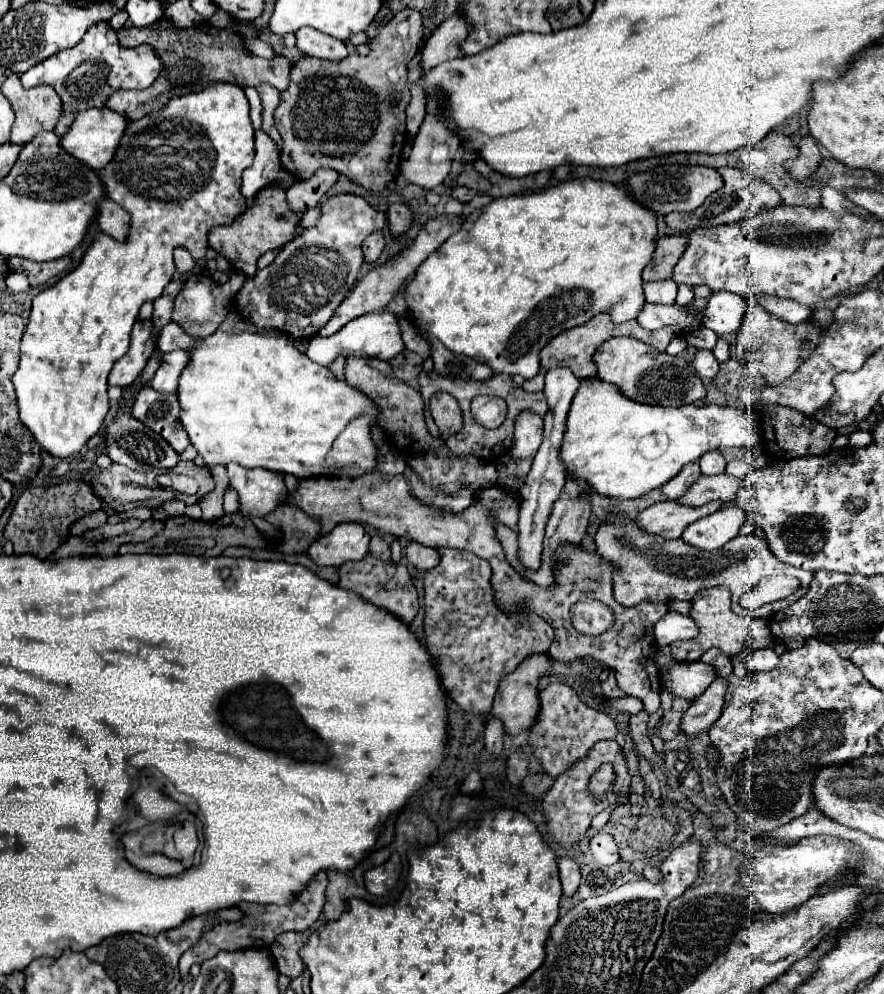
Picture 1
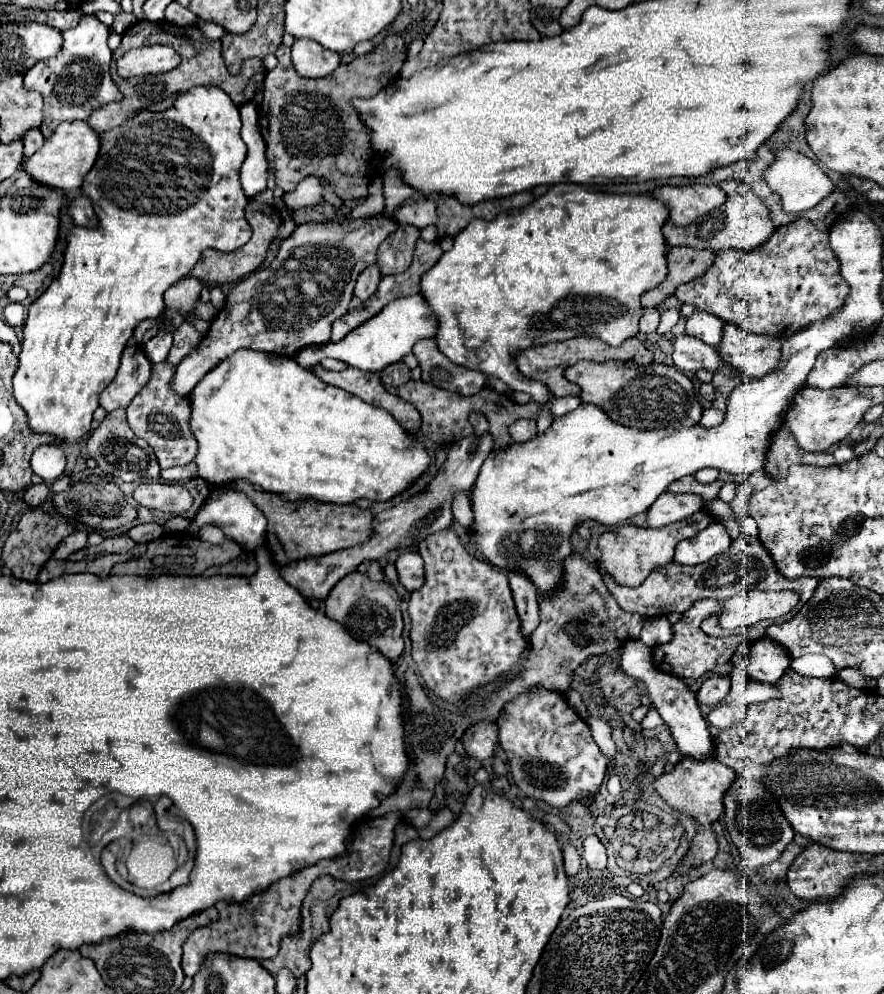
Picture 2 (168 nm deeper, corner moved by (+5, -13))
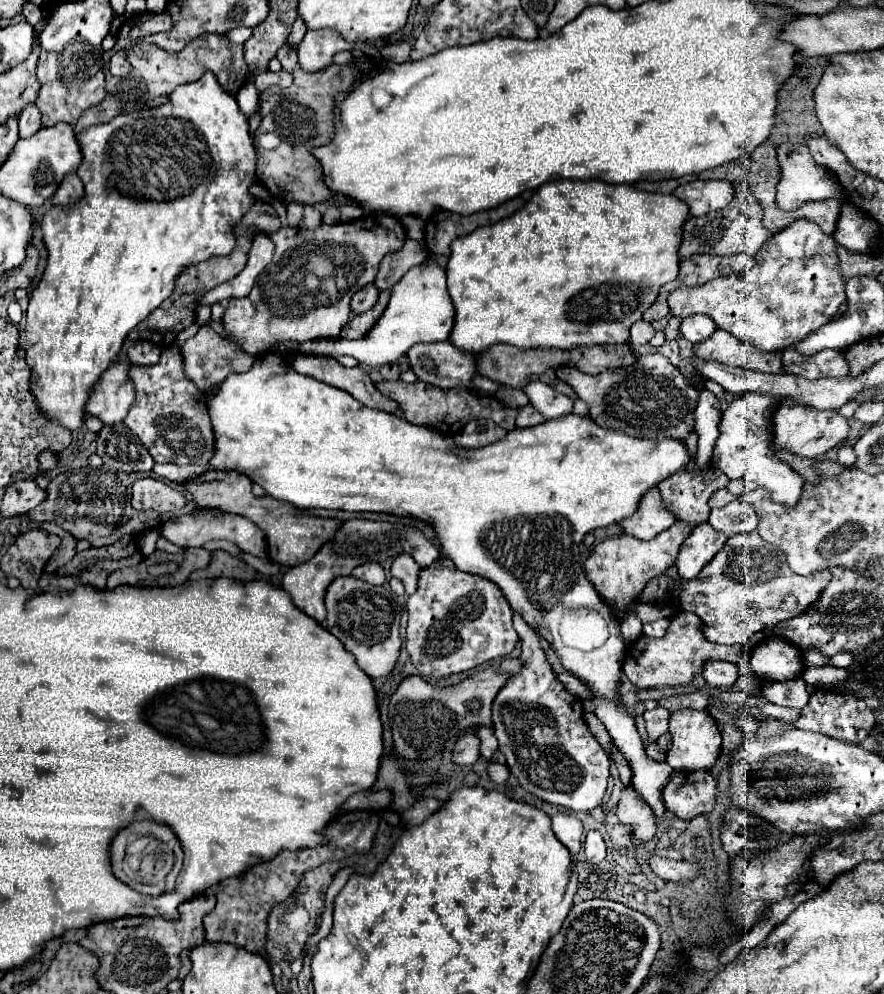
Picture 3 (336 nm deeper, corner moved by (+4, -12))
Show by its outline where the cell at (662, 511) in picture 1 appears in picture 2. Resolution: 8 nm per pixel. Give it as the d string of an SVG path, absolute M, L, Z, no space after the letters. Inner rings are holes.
M697 511L691 517L677 521L673 525L661 527L661 529L649 529L649 527L617 527L599 537L599 553L597 553L597 567L611 575L619 585L625 587L639 587L653 569L673 563L673 549L679 541L689 539L697 535L701 529L705 529L711 523L711 515L707 511Z

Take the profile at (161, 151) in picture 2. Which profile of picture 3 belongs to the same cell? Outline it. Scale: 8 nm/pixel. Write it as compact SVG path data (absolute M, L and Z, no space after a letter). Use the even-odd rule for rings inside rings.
M204 74L198 82L182 84L172 94L170 100L158 108L146 108L132 114L120 114L108 124L90 126L84 132L78 134L78 142L84 154L84 162L78 168L78 176L84 182L84 200L80 200L74 206L52 206L42 220L42 234L48 248L48 266L44 270L44 276L38 284L38 288L30 296L30 304L26 310L26 364L30 366L30 394L34 394L34 400L40 408L40 412L58 422L60 426L66 426L68 430L78 430L84 424L86 414L86 402L90 394L94 392L96 384L100 382L102 374L110 368L110 364L116 360L128 332L136 328L152 310L156 310L174 290L174 282L180 276L180 272L190 266L198 264L202 260L208 260L212 256L226 256L232 252L236 244L234 228L238 220L246 214L246 210L252 206L254 196L248 192L248 186L254 180L256 170L256 152L248 134L248 118L242 116L236 100L222 90L214 74Z

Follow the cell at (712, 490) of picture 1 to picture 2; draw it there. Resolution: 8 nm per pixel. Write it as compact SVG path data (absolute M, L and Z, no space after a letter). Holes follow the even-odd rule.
M663 493L657 497L657 501L649 507L647 511L647 525L653 529L665 527L669 523L681 521L695 511L703 509L703 501L699 495L673 495L673 493Z

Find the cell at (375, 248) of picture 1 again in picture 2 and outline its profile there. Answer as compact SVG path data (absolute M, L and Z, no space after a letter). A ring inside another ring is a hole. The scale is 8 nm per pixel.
M373 265L373 267L367 267L359 279L357 279L357 285L355 285L355 297L359 301L367 301L375 291L377 291L377 285L381 281L381 273L379 273L379 267Z

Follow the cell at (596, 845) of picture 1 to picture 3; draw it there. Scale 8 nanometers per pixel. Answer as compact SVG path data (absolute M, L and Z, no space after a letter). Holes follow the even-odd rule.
M590 830L586 834L586 838L584 838L584 854L586 854L586 860L594 862L594 864L604 860L604 856L606 856L606 844L604 844L604 840L602 840L598 830Z

